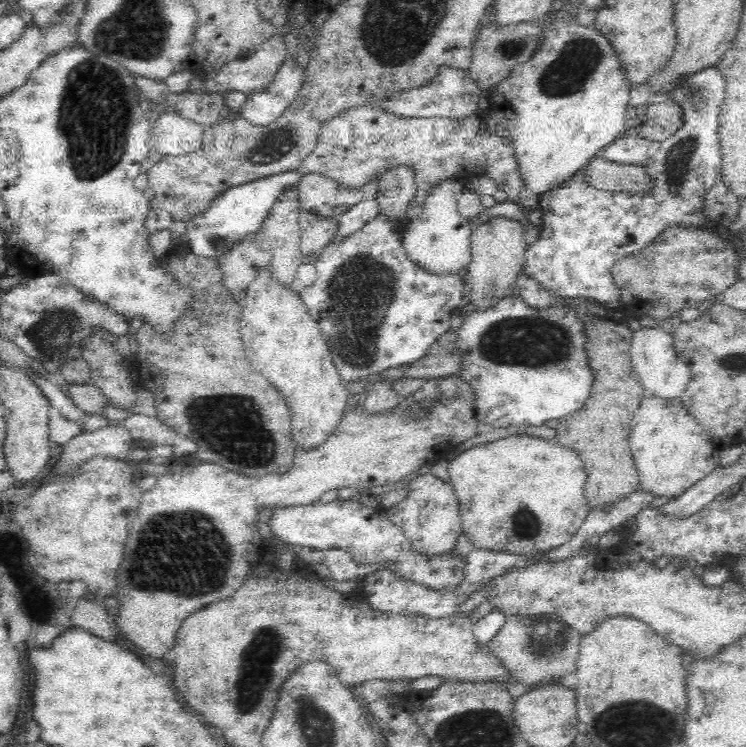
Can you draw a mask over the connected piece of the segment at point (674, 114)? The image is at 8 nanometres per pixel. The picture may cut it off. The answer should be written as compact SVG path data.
M668 99L660 104L647 106L643 124L635 135L663 143L676 134L682 126L684 126L684 119L682 119L682 109L678 101Z

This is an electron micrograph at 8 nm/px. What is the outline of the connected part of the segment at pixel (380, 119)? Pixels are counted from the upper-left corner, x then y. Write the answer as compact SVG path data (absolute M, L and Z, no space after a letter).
M358 105L342 110L336 116L326 119L320 127L316 146L312 152L302 160L297 172L306 174L320 174L333 180L341 188L362 188L366 182L374 180L376 176L382 176L394 166L410 166L416 176L416 193L414 199L408 204L405 214L408 220L420 217L424 201L431 193L450 177L462 176L464 172L478 172L494 180L503 192L508 194L508 201L521 207L538 208L539 196L528 193L524 183L520 181L516 157L512 155L512 148L508 148L502 138L496 134L486 132L486 118L477 112L474 115L454 117L430 117L430 118L400 118L395 114L385 114L373 105Z

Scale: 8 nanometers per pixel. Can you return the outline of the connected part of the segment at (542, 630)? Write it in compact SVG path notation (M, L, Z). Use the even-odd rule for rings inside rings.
M552 613L538 616L503 615L504 624L492 637L488 648L508 667L514 680L524 686L534 686L575 672L579 641L584 633L576 632L571 624Z

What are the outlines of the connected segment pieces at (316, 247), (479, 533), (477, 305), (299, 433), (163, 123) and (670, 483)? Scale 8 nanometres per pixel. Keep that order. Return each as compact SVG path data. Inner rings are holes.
M302 210L299 214L302 254L318 254L337 235L339 218L325 218Z
M517 434L472 446L450 459L447 469L459 504L462 534L476 548L515 556L546 552L568 542L589 509L583 489L587 473L576 451L538 436Z
M494 218L476 227L471 233L471 259L463 277L463 296L458 314L466 318L472 312L486 312L507 297L520 298L518 276L525 270L525 252L528 244L519 221Z
M269 268L256 274L248 286L245 300L246 310L240 318L240 332L246 354L252 366L286 398L292 418L292 440L298 444L298 449L306 452L316 450L332 436L351 402L327 344L300 301L299 294L273 282Z
M170 112L161 114L151 125L151 136L156 143L156 152L161 155L181 155L201 149L202 136L208 128L184 114Z
M680 398L672 402L645 399L634 414L634 434L629 436L629 447L637 470L638 490L656 498L674 500L720 466L723 441L716 441L710 432L702 428L688 414Z

